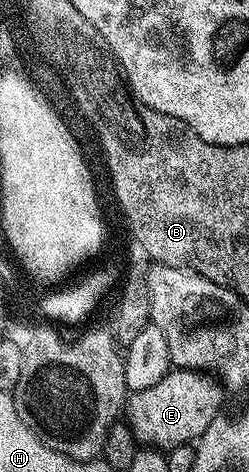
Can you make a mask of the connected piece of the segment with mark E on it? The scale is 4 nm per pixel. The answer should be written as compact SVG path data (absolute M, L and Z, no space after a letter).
M171 368L152 387L130 393L124 406L124 421L134 433L137 444L169 451L187 443L197 442L220 415L224 389L213 376L197 369Z

